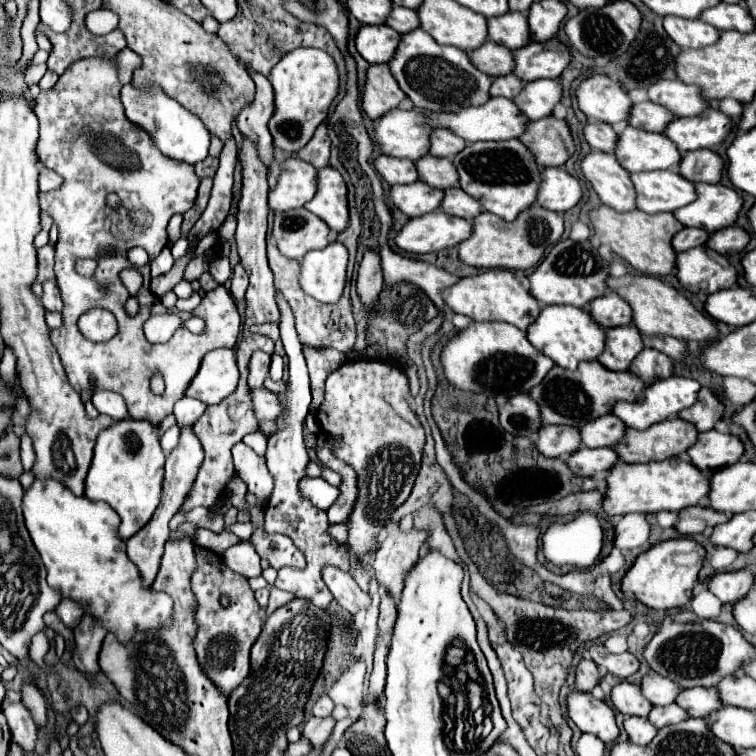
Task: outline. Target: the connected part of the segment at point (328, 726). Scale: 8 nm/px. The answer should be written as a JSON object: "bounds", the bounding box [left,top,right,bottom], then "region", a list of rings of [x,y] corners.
{"bounds":[302,716,336,754],"region":[[[328,716],[328,718],[308,718],[304,722],[302,736],[306,736],[314,744],[316,754],[320,754],[320,750],[328,742],[328,738],[330,738],[330,734],[334,730],[334,724],[336,724],[336,720],[332,716]]]}

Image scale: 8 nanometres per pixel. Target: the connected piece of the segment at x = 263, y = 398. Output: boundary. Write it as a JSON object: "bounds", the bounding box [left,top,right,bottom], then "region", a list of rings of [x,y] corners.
{"bounds":[252,388,282,420],"region":[[[266,388],[252,390],[252,400],[258,420],[276,420],[282,414],[282,404],[278,396]]]}

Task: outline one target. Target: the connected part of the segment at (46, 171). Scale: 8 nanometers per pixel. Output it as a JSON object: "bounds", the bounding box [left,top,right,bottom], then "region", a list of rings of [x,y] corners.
{"bounds":[40,168,62,192],"region":[[[42,168],[40,170],[40,192],[50,192],[50,190],[56,190],[56,188],[60,188],[62,186],[62,176],[60,174],[56,174],[54,170],[50,170],[50,168]]]}

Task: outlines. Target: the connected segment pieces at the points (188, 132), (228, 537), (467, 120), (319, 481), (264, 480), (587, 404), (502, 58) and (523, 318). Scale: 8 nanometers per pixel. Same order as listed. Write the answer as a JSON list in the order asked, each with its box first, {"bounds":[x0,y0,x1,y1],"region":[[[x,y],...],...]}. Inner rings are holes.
[{"bounds":[120,84,210,164],"region":[[[126,84],[122,88],[120,98],[122,98],[124,110],[126,110],[126,118],[130,122],[142,126],[152,136],[152,140],[156,142],[156,146],[160,148],[162,154],[188,162],[188,164],[196,164],[208,156],[210,136],[208,136],[208,130],[204,128],[204,124],[178,102],[168,100],[160,88],[134,88],[132,84]]]},{"bounds":[196,528,240,556],"region":[[[200,528],[196,532],[196,538],[198,538],[198,544],[202,548],[208,548],[210,552],[216,552],[218,556],[222,556],[222,552],[226,548],[230,548],[230,546],[234,546],[234,544],[240,542],[238,536],[232,534],[232,532],[228,532],[228,530],[222,530],[220,534],[216,534],[216,532],[210,532],[206,528]]]},{"bounds":[426,98,528,142],"region":[[[490,98],[486,104],[482,104],[478,108],[466,108],[466,110],[456,112],[456,114],[434,114],[434,112],[426,112],[426,114],[430,118],[432,128],[440,128],[440,126],[450,128],[458,136],[462,136],[466,142],[518,138],[526,130],[526,124],[528,124],[528,118],[508,98]]]},{"bounds":[300,478,340,510],"region":[[[306,478],[302,480],[300,490],[302,490],[302,496],[308,496],[308,500],[314,502],[314,506],[320,510],[328,510],[340,496],[340,490],[328,484],[324,478]]]},{"bounds":[232,442,274,504],"region":[[[238,442],[232,448],[232,456],[234,456],[236,472],[246,482],[248,492],[256,494],[260,498],[260,502],[264,504],[264,500],[270,498],[270,492],[274,488],[274,478],[268,472],[266,458],[256,454],[252,448],[248,448],[242,442]]]},{"bounds":[530,360,646,428],"region":[[[594,360],[594,362],[578,364],[578,368],[574,372],[554,366],[546,374],[546,378],[530,392],[530,396],[538,402],[544,424],[566,424],[566,426],[580,428],[582,424],[594,420],[594,418],[610,414],[612,406],[618,400],[640,402],[644,396],[644,388],[646,388],[646,384],[638,376],[634,376],[634,372],[630,372],[630,370],[612,372],[612,370],[604,368],[598,360]]]},{"bounds":[470,42,514,78],"region":[[[484,42],[480,48],[472,50],[470,54],[472,64],[486,72],[488,76],[496,78],[496,76],[506,76],[510,72],[514,72],[514,56],[510,48],[502,48],[500,44],[494,42]]]},{"bounds":[442,270,540,330],"region":[[[486,270],[482,274],[462,278],[458,284],[446,288],[442,292],[442,298],[446,304],[464,316],[470,316],[476,322],[488,322],[488,320],[498,320],[498,322],[510,322],[520,330],[526,330],[540,314],[540,304],[536,298],[516,280],[512,270]]]}]

